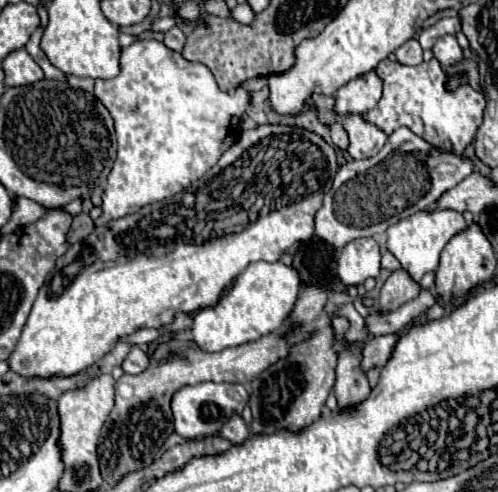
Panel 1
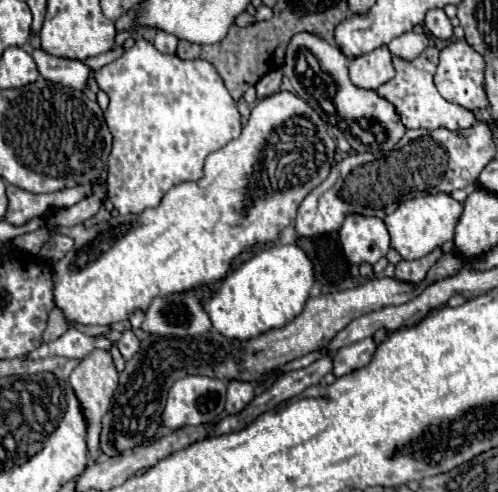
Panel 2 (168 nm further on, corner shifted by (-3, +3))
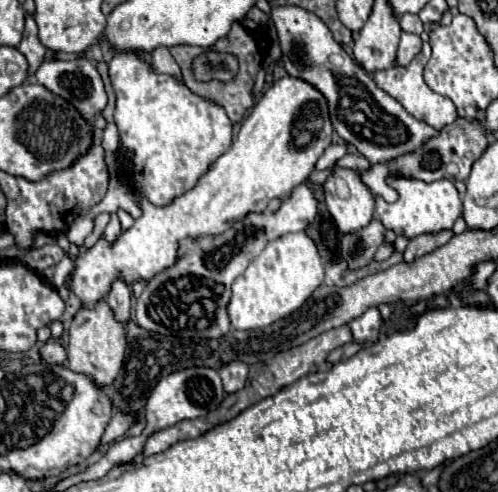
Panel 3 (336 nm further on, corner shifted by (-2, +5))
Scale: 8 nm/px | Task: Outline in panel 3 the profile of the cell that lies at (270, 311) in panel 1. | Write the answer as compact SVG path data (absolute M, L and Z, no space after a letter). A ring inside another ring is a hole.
M305 232L287 234L279 240L273 240L233 284L233 296L227 306L231 326L237 330L255 330L269 326L283 316L299 310L303 302L313 294L313 290L321 284L323 262L315 248L315 242Z

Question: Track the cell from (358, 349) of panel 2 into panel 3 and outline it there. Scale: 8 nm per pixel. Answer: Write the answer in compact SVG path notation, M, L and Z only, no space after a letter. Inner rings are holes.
M371 306L359 318L351 320L349 328L351 328L353 338L357 342L361 342L361 344L373 344L373 342L377 342L381 324L383 324L383 318L381 318L377 306Z

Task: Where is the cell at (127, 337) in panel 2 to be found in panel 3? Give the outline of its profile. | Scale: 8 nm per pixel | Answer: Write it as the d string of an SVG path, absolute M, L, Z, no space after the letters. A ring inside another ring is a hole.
M113 280L109 292L107 292L107 302L115 312L115 318L119 322L129 320L129 308L131 308L131 286L125 280Z

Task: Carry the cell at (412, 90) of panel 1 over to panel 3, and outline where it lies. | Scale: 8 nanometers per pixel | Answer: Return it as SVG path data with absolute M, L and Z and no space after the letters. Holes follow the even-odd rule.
M425 42L423 48L421 48L421 52L407 66L395 66L395 68L387 68L383 72L375 72L373 80L377 82L377 86L383 92L387 92L391 98L395 98L411 116L415 116L417 120L423 120L423 122L431 124L433 128L443 128L443 126L455 122L457 112L455 112L455 104L451 104L451 100L447 100L445 96L433 92L425 84L425 80L423 80L423 68L425 68L429 56L431 56L431 46L429 46L429 42Z

